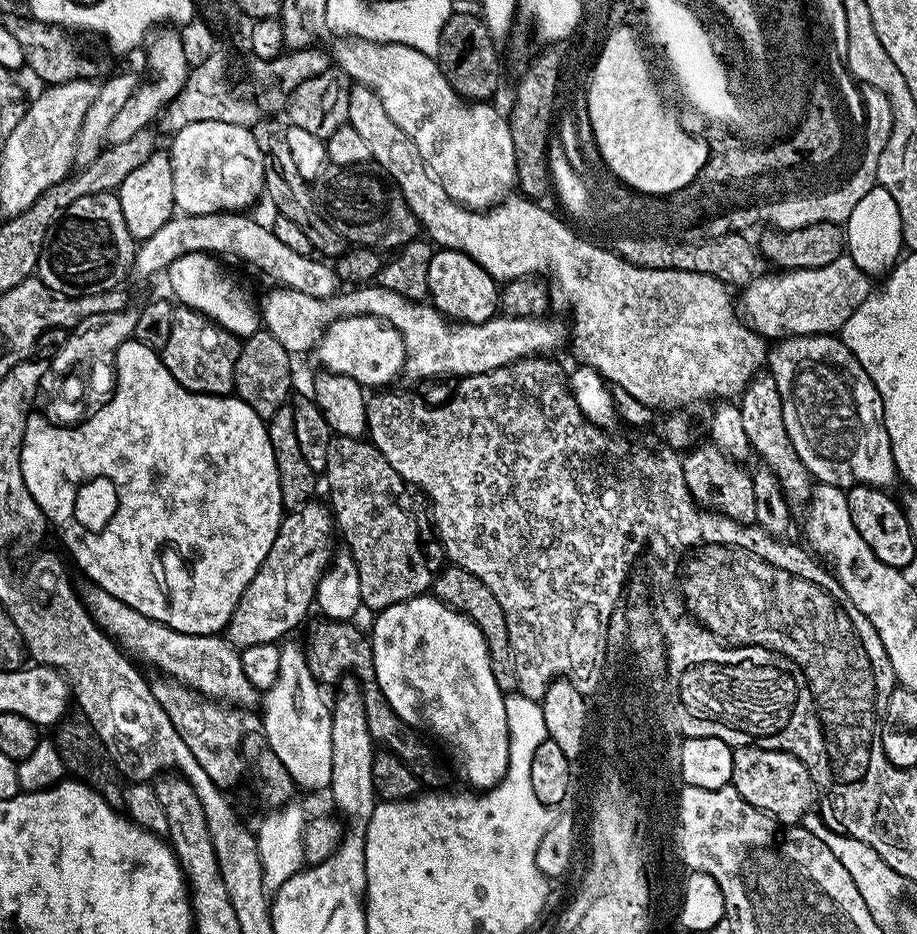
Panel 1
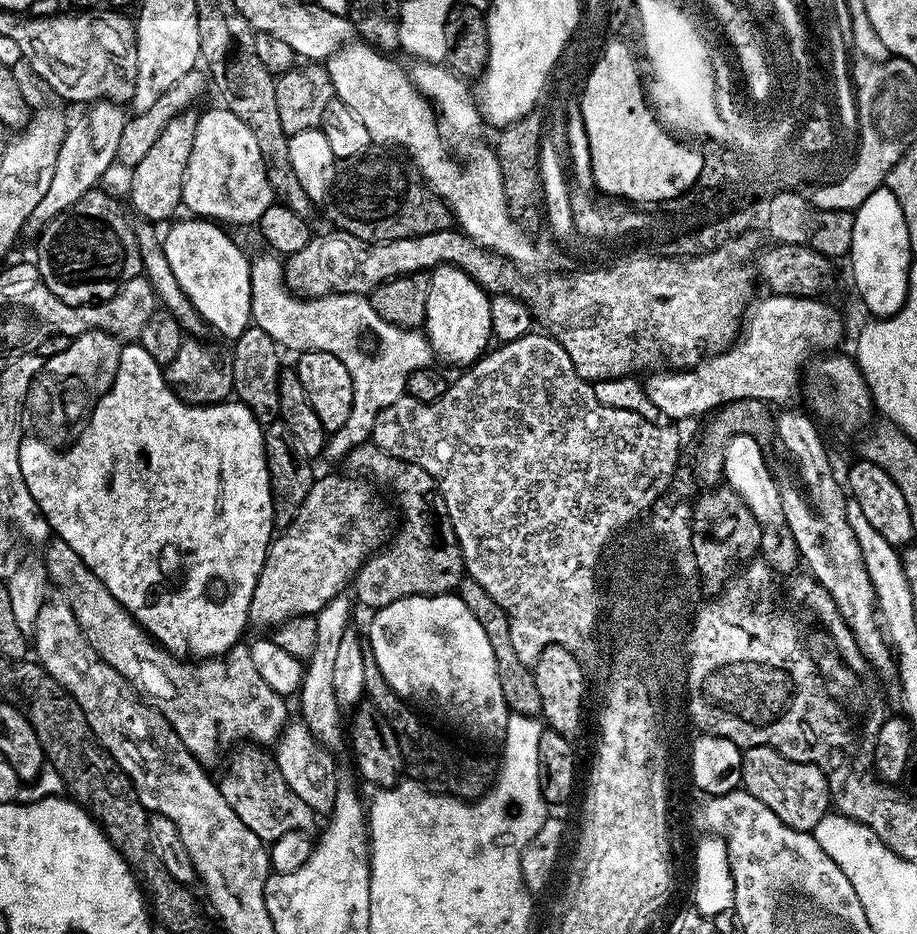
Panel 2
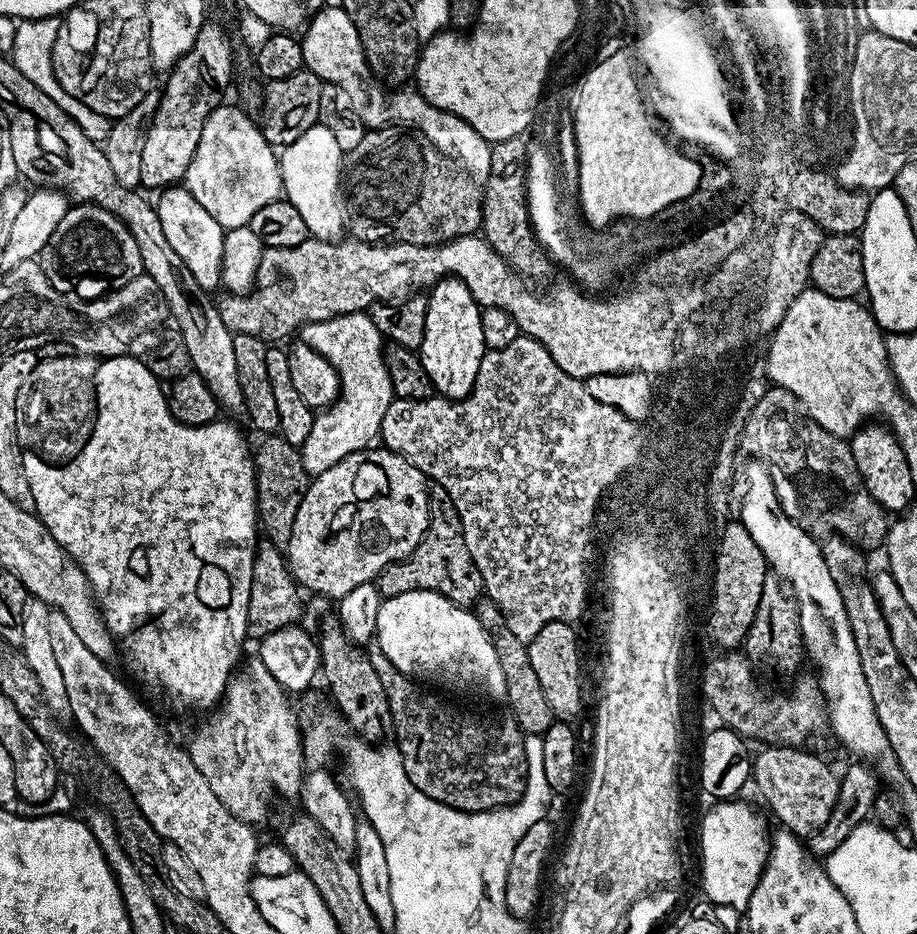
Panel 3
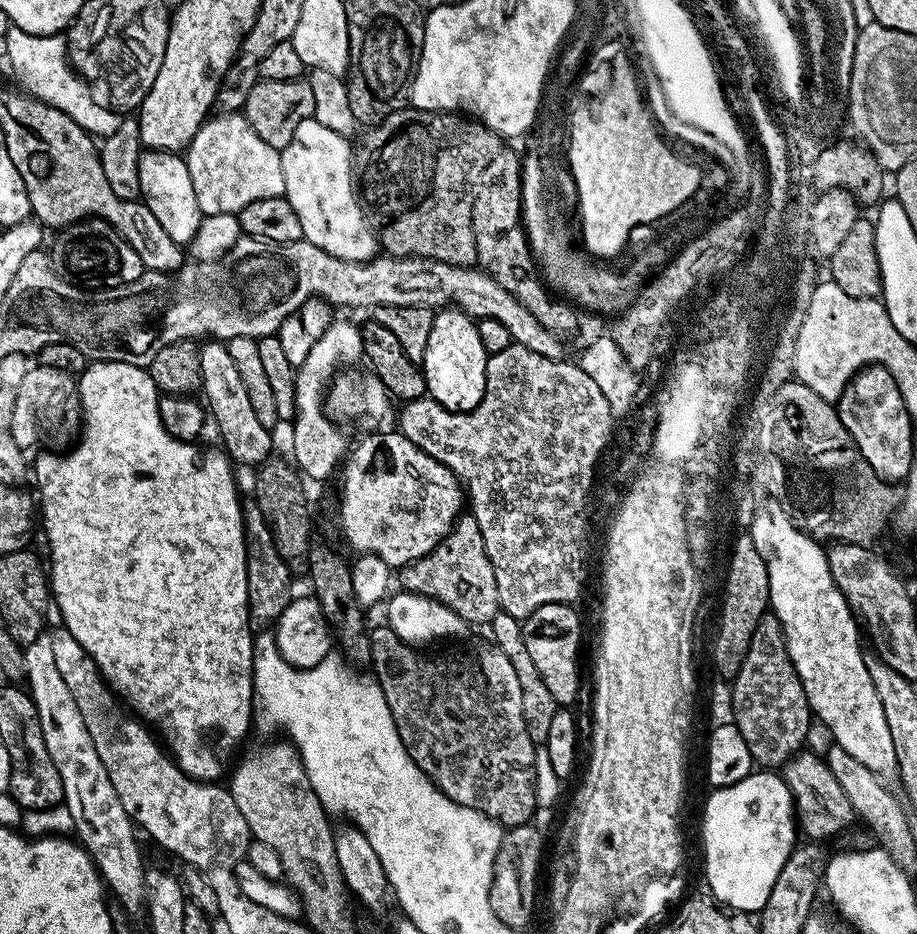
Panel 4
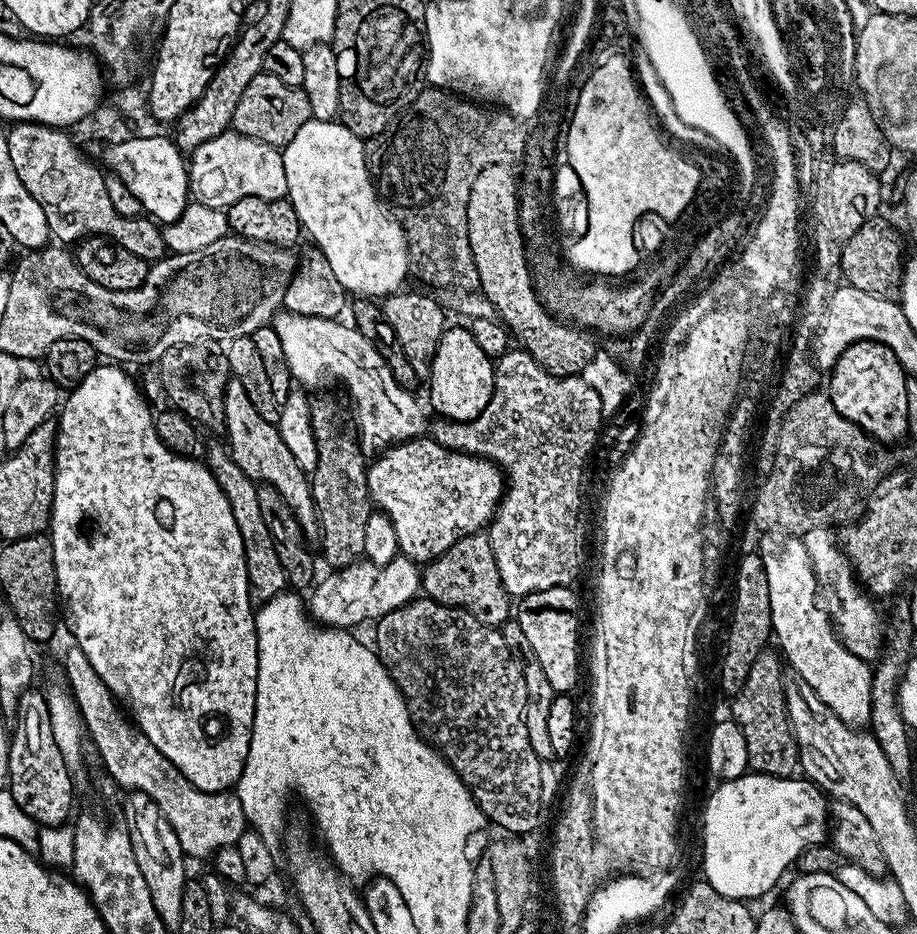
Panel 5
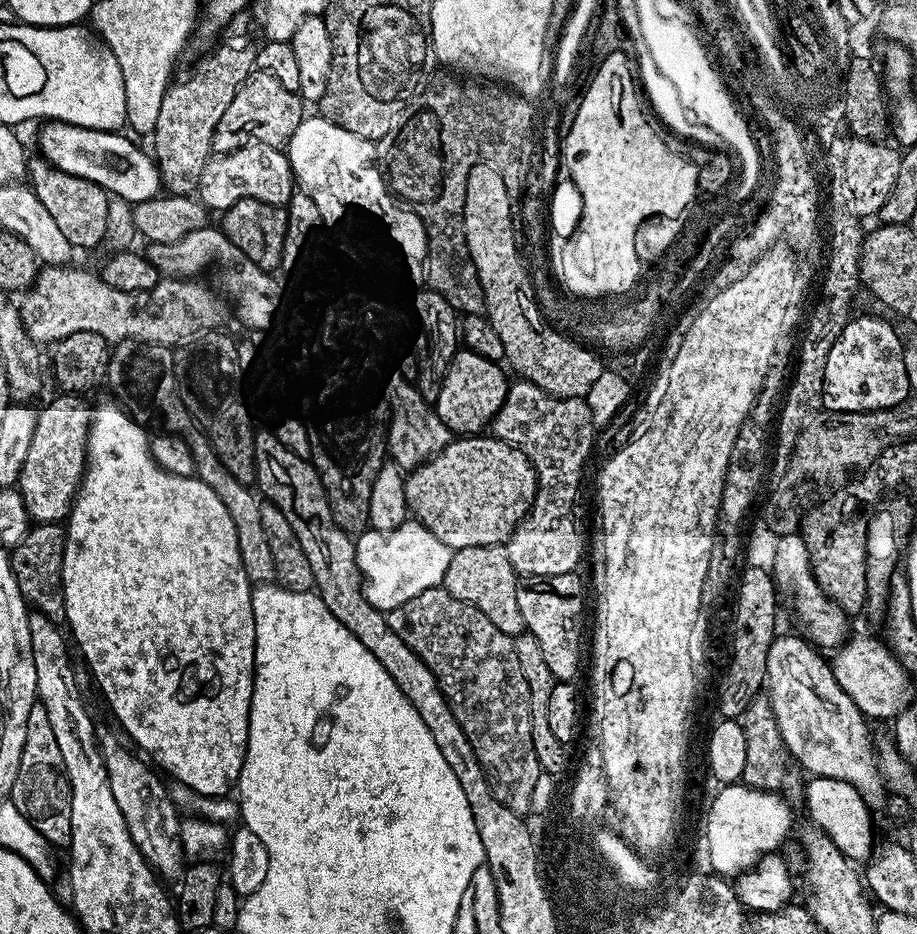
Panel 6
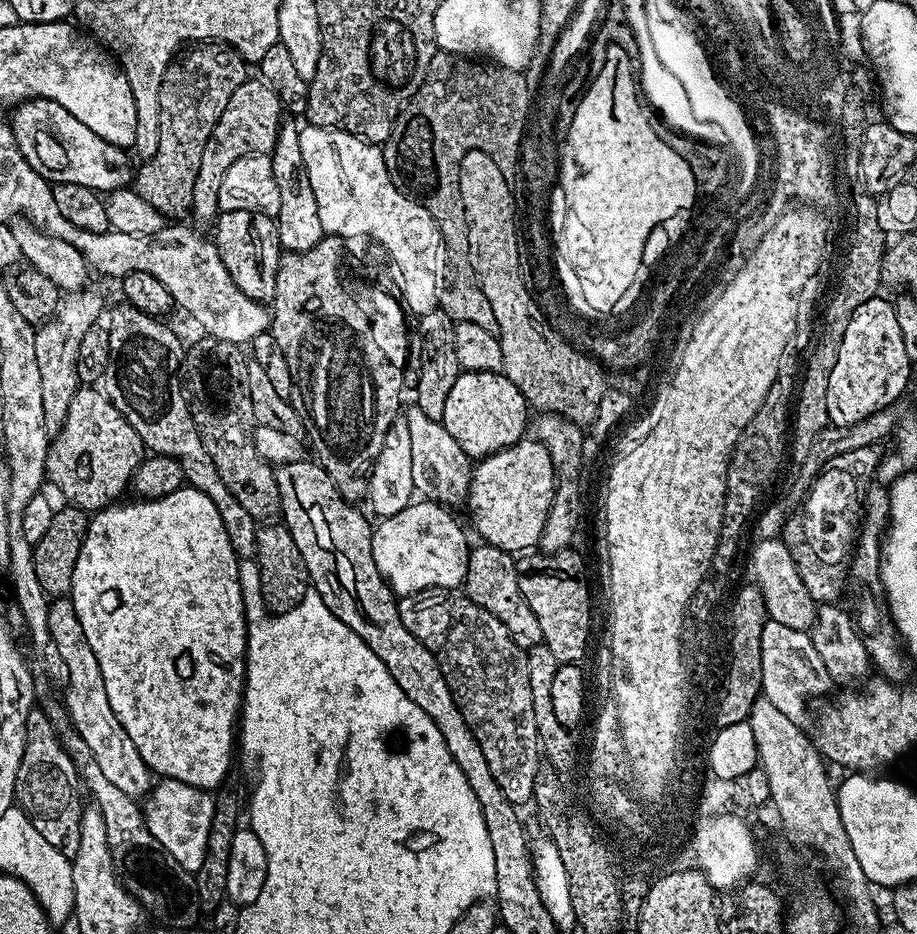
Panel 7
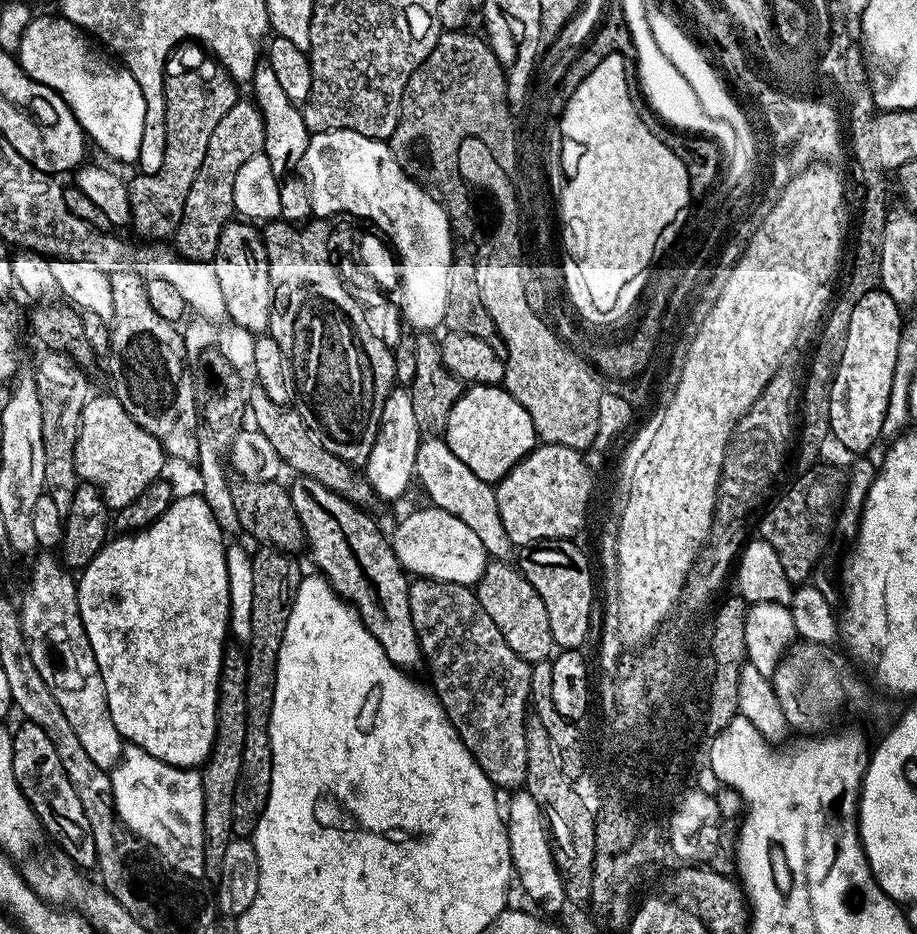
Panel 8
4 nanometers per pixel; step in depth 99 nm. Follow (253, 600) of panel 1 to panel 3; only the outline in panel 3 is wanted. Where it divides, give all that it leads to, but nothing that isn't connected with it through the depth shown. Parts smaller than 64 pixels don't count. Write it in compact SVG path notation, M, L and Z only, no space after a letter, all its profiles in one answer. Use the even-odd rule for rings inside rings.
M369 446L362 449L361 452L350 454L346 458L342 458L342 462L338 462L338 466L330 466L330 470L315 477L309 483L306 494L302 498L302 506L298 506L298 518L294 518L294 530L290 536L290 542L286 545L288 569L292 571L297 585L301 589L309 588L310 591L317 592L320 596L329 596L332 602L337 602L356 586L375 581L376 577L380 575L380 571L393 564L395 560L405 560L414 550L414 546L418 546L418 542L422 542L424 532L428 529L430 488L424 483L426 483L426 477L422 469L411 464L406 457L399 456L397 452L391 452L389 448L383 446Z

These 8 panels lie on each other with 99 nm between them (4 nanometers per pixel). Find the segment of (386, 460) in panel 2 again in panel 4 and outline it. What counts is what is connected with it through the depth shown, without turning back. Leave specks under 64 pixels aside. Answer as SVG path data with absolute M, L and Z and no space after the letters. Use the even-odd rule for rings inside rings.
M470 514L457 516L442 542L438 542L430 554L404 565L399 569L398 576L399 587L403 591L438 601L442 606L454 610L465 625L491 625L492 619L501 611L496 571L486 554L482 530L478 530L478 522Z

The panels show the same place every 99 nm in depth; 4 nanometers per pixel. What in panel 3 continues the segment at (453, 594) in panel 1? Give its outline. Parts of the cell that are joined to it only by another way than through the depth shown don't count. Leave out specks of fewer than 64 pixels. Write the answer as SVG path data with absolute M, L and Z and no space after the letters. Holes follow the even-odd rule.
M481 598L476 601L474 611L478 622L492 637L492 645L498 654L498 662L502 662L502 674L506 678L506 703L511 719L515 720L521 732L530 736L543 736L554 722L550 702L546 702L546 694L538 683L538 674L534 674L534 666L530 666L530 654L525 641L514 638L504 621L504 615L492 600Z

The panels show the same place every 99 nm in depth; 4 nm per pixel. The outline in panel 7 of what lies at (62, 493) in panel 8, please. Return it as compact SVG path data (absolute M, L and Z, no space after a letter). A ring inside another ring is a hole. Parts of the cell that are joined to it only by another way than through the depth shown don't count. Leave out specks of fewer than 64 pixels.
M88 290L72 294L60 304L56 315L36 328L34 351L38 358L38 371L42 373L42 414L46 422L49 437L56 437L66 422L70 402L74 402L76 389L81 381L76 369L79 356L79 344L83 335L91 328L97 327L100 316L100 300L91 296Z

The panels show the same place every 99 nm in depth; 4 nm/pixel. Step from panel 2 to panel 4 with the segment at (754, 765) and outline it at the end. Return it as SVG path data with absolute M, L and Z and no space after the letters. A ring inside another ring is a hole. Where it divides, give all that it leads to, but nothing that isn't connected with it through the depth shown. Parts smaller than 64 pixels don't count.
M801 751L783 765L782 775L792 791L799 831L803 835L805 832L809 841L824 842L827 836L836 836L843 828L850 827L854 813L850 798L846 798L846 790L838 786L838 778L834 778L827 759L808 751Z

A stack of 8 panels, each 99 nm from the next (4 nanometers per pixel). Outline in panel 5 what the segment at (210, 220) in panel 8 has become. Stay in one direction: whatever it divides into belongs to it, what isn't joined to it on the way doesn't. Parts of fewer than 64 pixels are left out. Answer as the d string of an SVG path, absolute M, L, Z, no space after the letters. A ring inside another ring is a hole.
M263 71L252 79L250 86L246 86L242 98L238 98L231 131L246 138L254 138L263 144L269 144L272 148L283 149L310 119L312 119L310 98L306 98L303 88L286 86L286 82L274 78L274 74Z

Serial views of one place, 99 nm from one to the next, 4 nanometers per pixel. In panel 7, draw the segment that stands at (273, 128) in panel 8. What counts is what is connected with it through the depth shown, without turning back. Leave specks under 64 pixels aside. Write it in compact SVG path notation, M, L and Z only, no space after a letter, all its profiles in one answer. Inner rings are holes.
M288 119L281 123L276 145L270 155L274 166L274 178L280 191L278 214L274 217L278 226L280 247L284 252L305 252L318 246L318 242L324 239L326 233L322 226L322 218L318 218L318 198L314 198L314 190L305 183L298 124Z

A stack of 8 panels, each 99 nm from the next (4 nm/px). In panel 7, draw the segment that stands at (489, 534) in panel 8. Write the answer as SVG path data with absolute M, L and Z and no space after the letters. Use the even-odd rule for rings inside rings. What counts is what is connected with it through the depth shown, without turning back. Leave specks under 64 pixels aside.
M415 406L409 407L406 421L410 430L411 441L411 473L413 486L425 500L435 500L437 504L453 506L463 505L468 498L468 487L472 481L473 461L454 442L450 430L439 420L426 418L422 410Z

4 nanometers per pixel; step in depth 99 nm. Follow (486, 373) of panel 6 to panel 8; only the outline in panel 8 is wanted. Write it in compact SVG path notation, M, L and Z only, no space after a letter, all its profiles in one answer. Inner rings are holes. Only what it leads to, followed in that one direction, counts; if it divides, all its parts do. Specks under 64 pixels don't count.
M474 384L465 387L458 402L454 402L454 410L450 410L450 422L442 438L464 465L470 466L470 470L474 470L478 478L491 485L499 482L519 460L529 456L538 446L538 437L534 430L534 422L530 422L530 414L526 414L526 410L503 386L494 384Z

